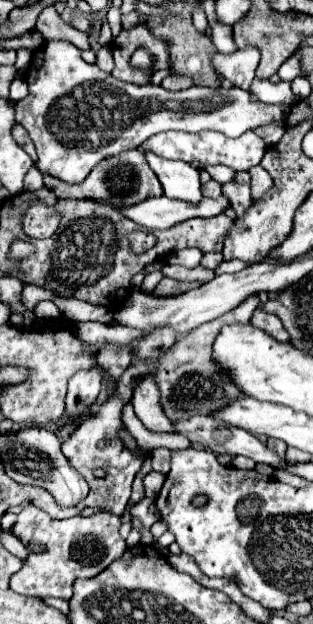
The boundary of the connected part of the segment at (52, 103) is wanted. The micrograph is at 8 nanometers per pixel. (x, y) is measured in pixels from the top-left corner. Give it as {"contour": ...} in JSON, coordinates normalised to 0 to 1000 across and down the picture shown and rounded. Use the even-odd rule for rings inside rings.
{"contour":[[[141,67],[102,90],[96,106],[77,119],[89,131],[89,154],[51,163],[51,192],[70,199],[121,244],[115,269],[128,276],[153,276],[217,295],[262,292],[288,272],[332,253],[371,250],[390,240],[441,237],[473,218],[492,218],[505,212],[530,208],[588,208],[588,212],[645,212],[645,208],[690,208],[722,215],[728,221],[773,218],[792,208],[818,208],[831,202],[901,196],[927,183],[920,167],[850,167],[818,163],[799,157],[792,144],[767,144],[760,139],[722,141],[645,141],[613,138],[601,144],[575,147],[537,147],[518,138],[435,138],[390,128],[371,128],[358,119],[326,115],[307,103],[281,103],[262,96],[256,80],[224,67]]]}

